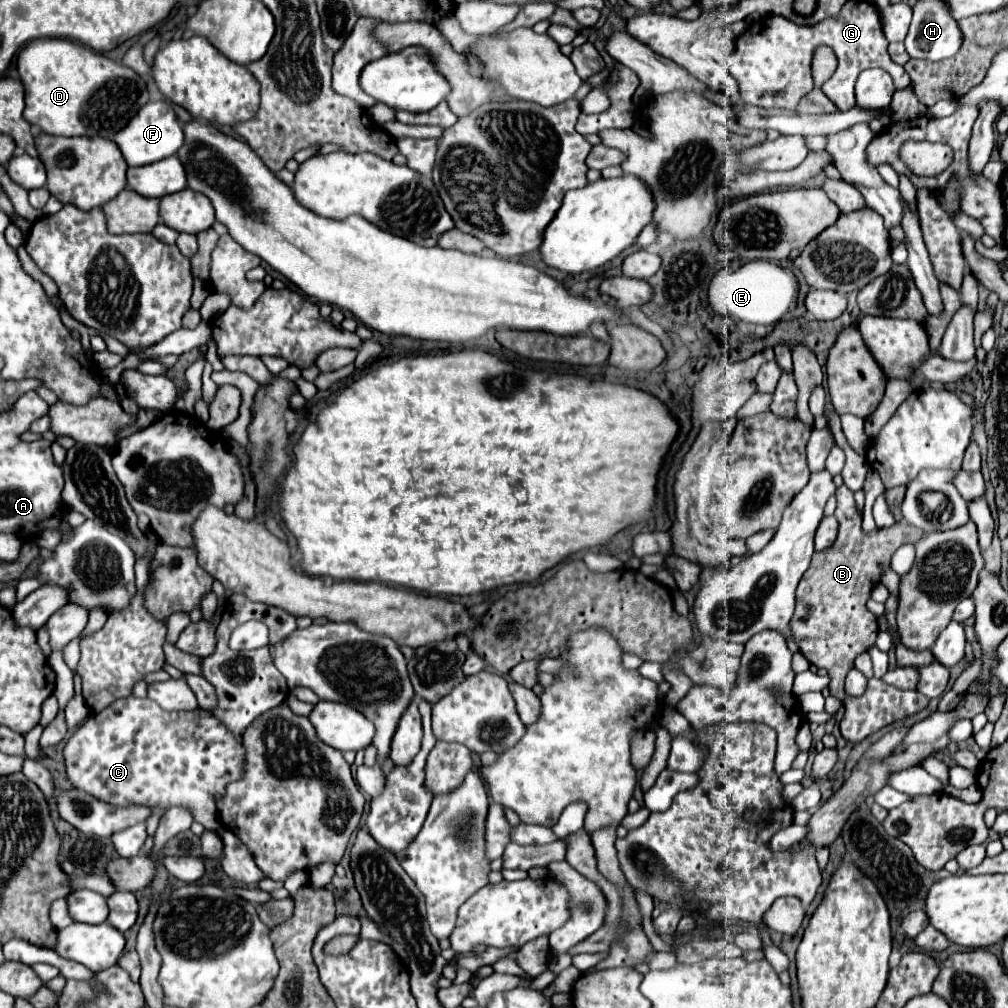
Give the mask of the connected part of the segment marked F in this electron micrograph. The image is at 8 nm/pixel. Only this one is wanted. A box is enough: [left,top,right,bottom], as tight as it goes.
[114,101,184,167]

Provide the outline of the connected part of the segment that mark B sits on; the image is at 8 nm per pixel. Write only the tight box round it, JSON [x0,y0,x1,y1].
[790,485,922,701]

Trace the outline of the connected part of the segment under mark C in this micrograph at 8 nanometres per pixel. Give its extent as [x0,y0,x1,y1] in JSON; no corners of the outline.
[64,695,246,829]

